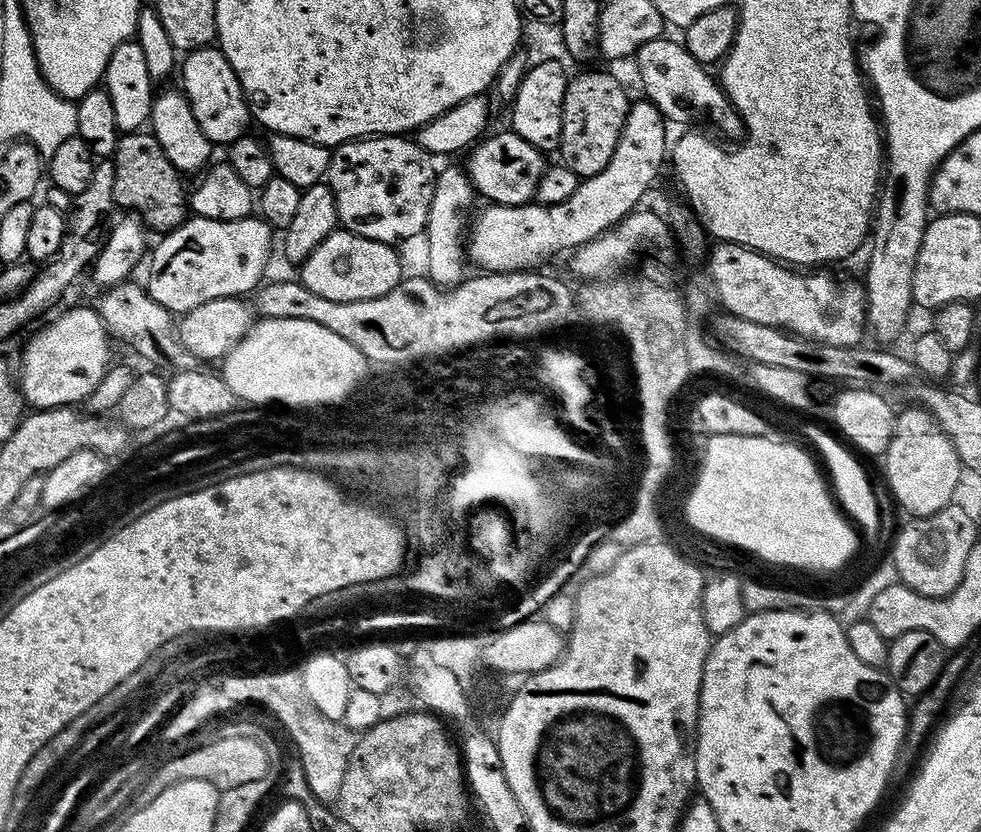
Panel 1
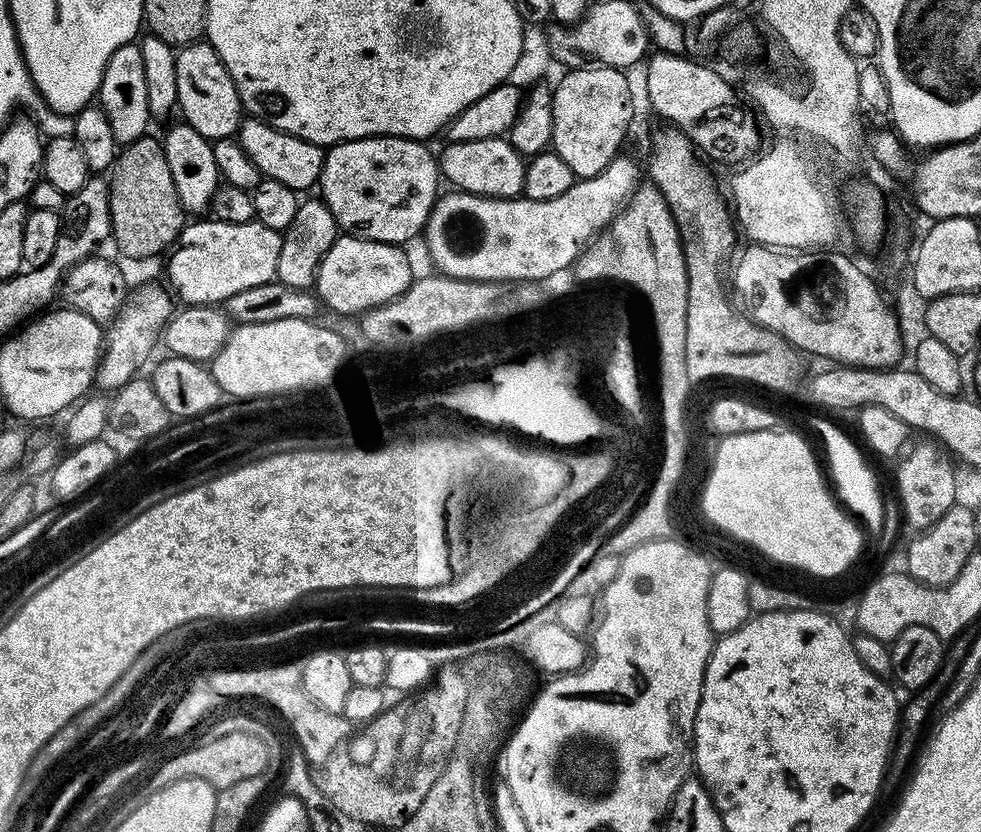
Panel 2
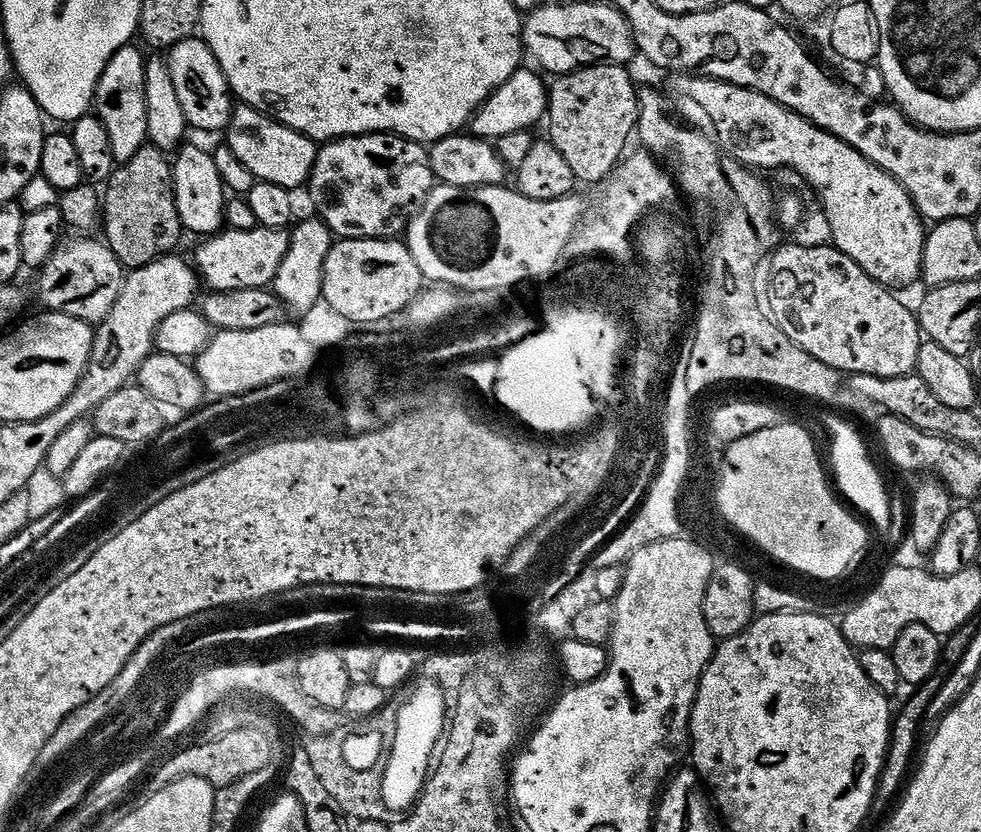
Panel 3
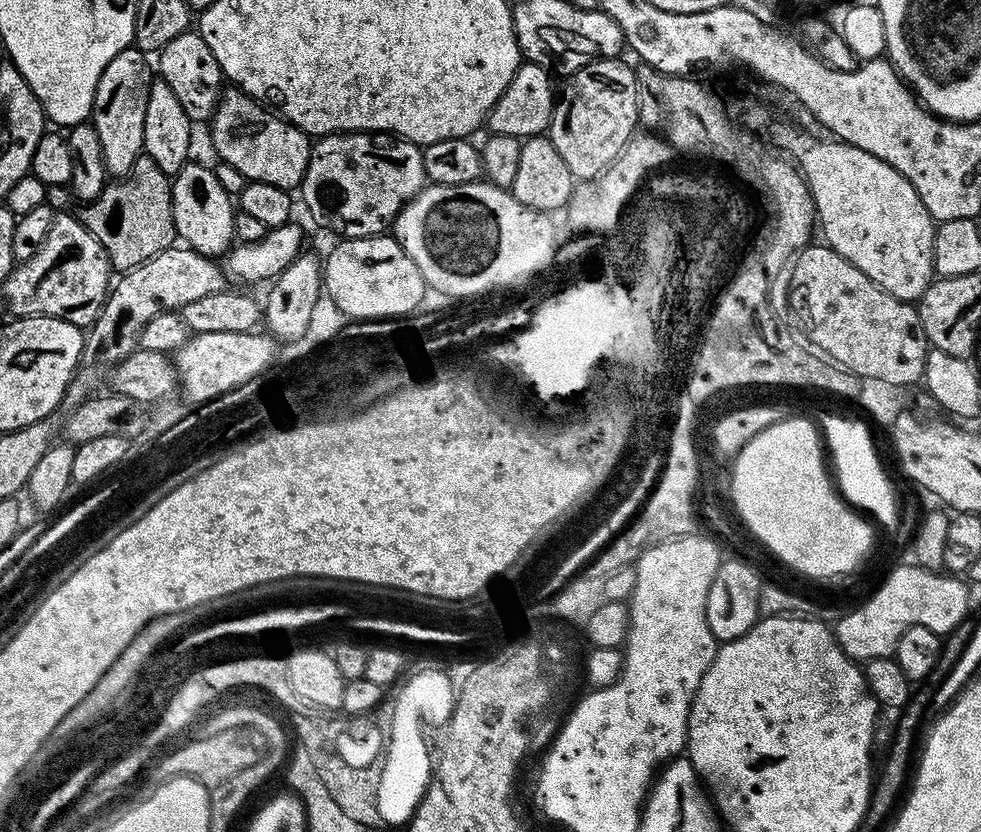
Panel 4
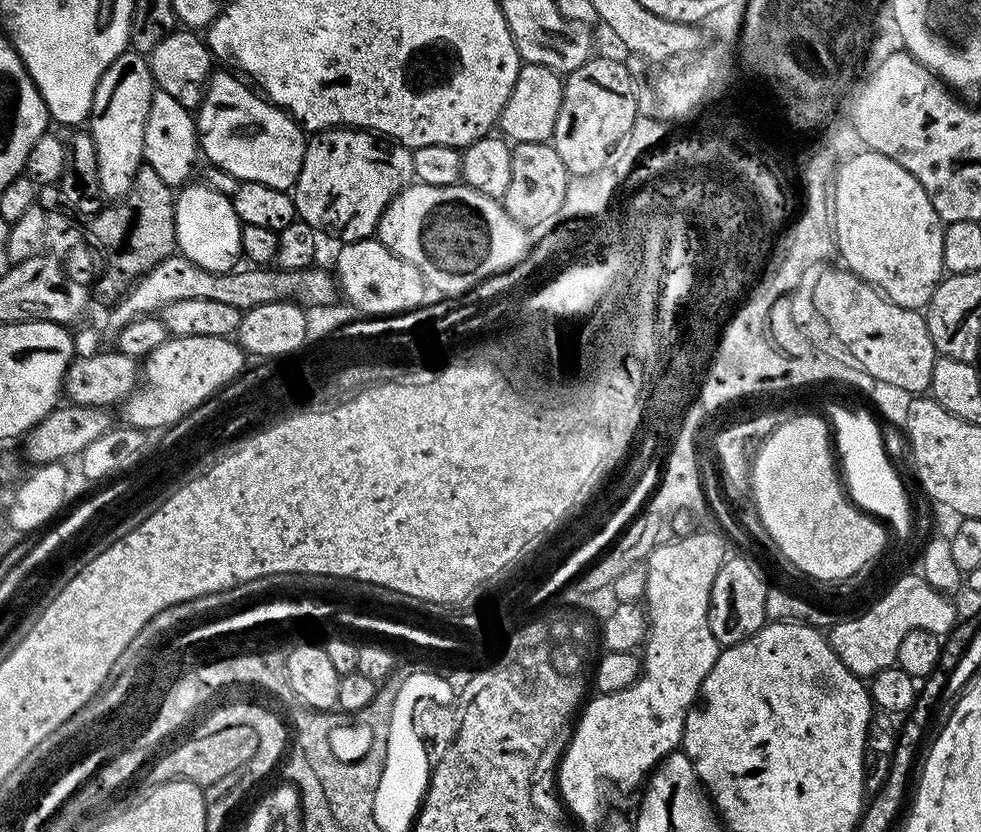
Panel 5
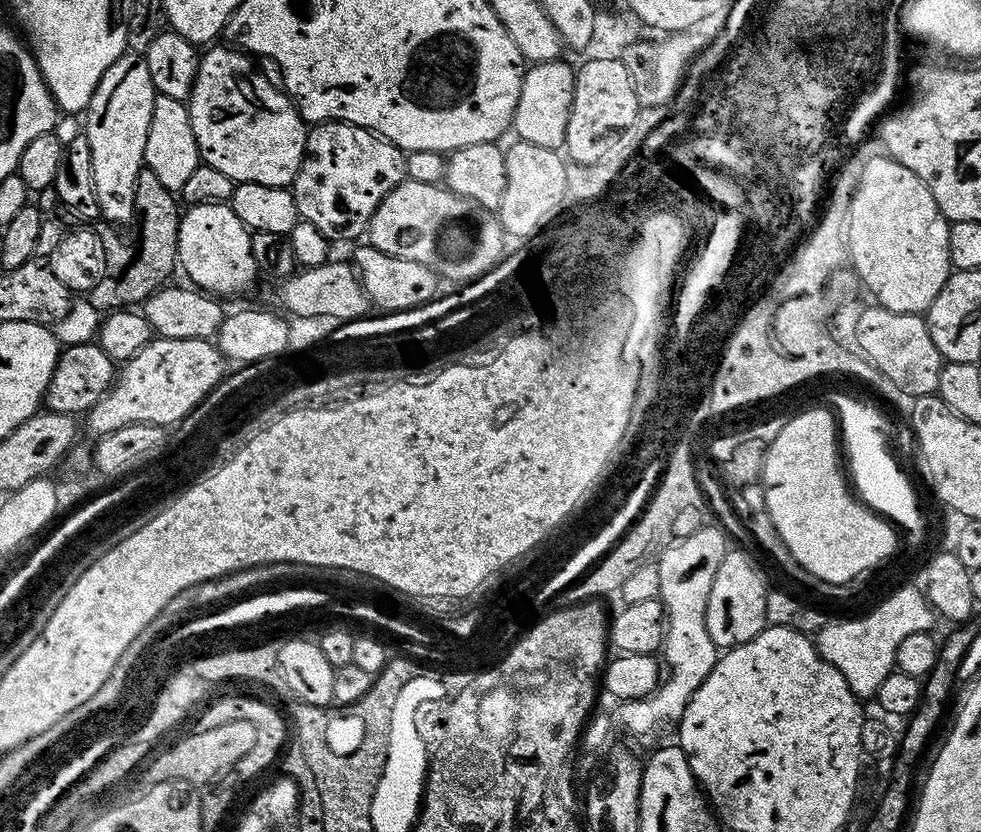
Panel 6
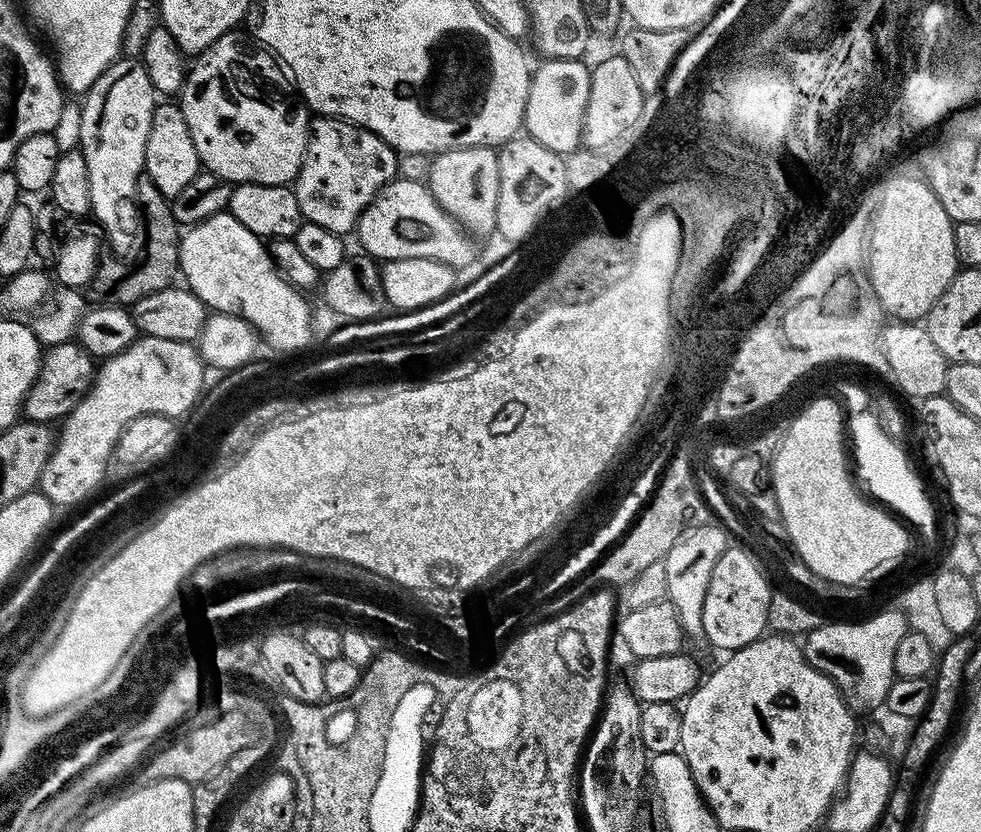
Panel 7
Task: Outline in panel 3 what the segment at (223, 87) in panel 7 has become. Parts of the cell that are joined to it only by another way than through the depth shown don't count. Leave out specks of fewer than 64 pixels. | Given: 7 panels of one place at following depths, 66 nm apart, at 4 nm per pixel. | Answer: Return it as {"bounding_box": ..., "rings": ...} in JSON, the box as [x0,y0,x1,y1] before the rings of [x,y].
{"bounding_box":[226,103,317,190],"rings":[[[237,103],[233,107],[226,135],[226,143],[234,158],[238,158],[238,162],[242,162],[242,166],[246,166],[246,170],[250,170],[250,174],[254,174],[257,180],[274,182],[283,188],[296,190],[299,184],[301,187],[307,181],[314,166],[317,141],[286,126],[281,120],[273,120],[267,112],[251,108],[249,104]]]}

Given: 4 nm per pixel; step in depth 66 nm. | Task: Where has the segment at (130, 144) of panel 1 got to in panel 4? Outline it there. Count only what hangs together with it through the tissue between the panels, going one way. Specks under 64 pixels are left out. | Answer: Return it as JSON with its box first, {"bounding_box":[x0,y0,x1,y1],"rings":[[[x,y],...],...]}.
{"bounding_box":[84,154,177,273],"rings":[[[141,154],[124,176],[105,184],[102,194],[85,208],[84,225],[102,242],[113,269],[121,273],[142,266],[177,243],[172,182],[149,156]]]}

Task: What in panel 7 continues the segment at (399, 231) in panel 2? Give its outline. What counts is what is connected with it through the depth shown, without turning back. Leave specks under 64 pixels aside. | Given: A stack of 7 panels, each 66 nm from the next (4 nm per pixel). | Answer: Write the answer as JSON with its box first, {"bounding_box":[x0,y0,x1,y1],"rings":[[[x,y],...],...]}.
{"bounding_box":[294,116,398,237],"rings":[[[316,116],[313,121],[308,124],[308,145],[294,181],[300,214],[307,223],[347,237],[355,229],[362,210],[391,180],[397,179],[398,153],[370,130],[348,120]]]}

